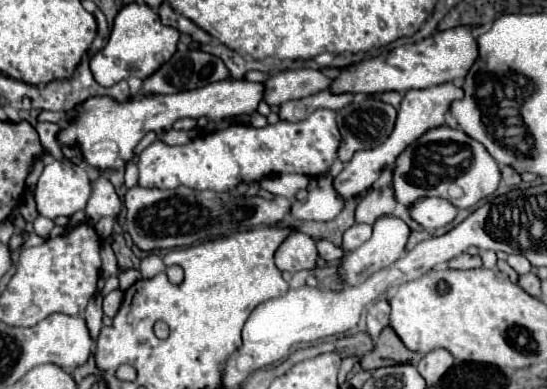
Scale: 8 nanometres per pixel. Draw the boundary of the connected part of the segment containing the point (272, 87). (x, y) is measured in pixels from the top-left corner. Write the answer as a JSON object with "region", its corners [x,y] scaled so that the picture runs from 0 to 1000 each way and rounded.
{"region":[[[574,177],[508,183],[483,213],[483,260],[490,270],[516,270],[530,254],[552,254],[603,224],[603,203]]]}

